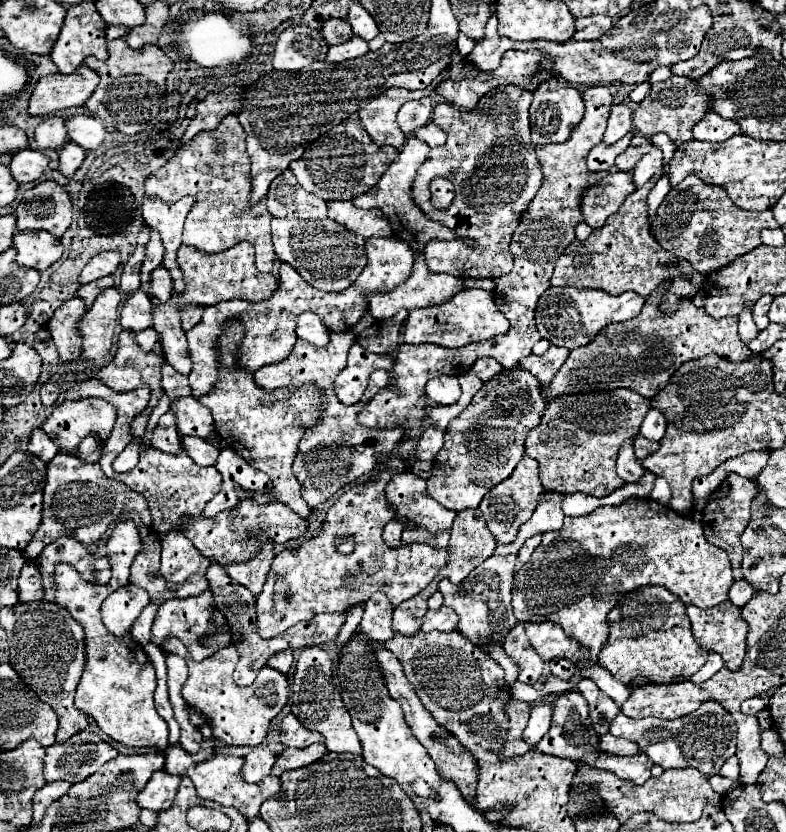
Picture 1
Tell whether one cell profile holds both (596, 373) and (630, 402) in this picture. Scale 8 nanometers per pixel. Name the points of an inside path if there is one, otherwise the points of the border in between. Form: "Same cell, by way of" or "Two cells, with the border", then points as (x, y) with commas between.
Two cells, with the border (546, 402), (564, 394), (591, 392), (594, 390), (615, 390), (618, 388), (632, 389), (650, 400)

